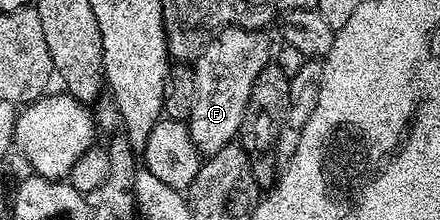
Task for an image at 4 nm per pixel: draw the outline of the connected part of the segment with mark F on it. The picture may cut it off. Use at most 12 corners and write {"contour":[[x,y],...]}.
{"contour":[[226,26],[194,59],[200,155],[236,141],[273,50]]}

